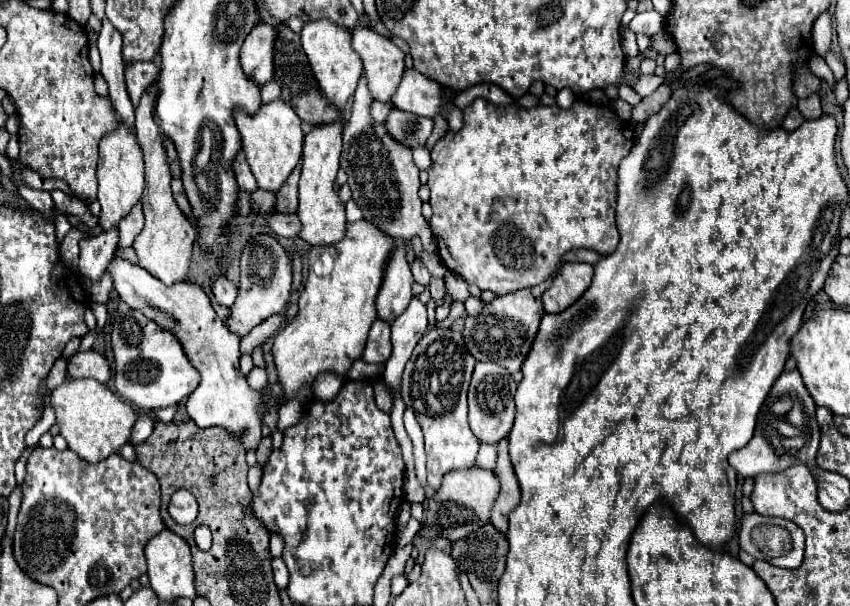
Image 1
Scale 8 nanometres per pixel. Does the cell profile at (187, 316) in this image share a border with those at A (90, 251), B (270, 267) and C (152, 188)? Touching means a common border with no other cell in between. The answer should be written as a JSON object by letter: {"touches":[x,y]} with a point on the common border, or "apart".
{"A":{"touches":[109,262]},"B":{"touches":[231,330]},"C":{"touches":[157,278]}}

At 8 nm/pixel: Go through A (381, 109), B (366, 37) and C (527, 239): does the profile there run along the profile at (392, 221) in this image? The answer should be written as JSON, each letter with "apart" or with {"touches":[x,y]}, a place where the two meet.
{"A":{"touches":[371,116]},"B":{"touches":[367,88]},"C":{"touches":[433,236]}}

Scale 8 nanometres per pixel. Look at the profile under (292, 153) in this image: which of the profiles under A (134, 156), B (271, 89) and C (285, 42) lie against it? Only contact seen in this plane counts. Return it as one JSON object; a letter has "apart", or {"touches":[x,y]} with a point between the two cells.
{"A":"apart","B":{"touches":[271,100]},"C":{"touches":[293,110]}}

